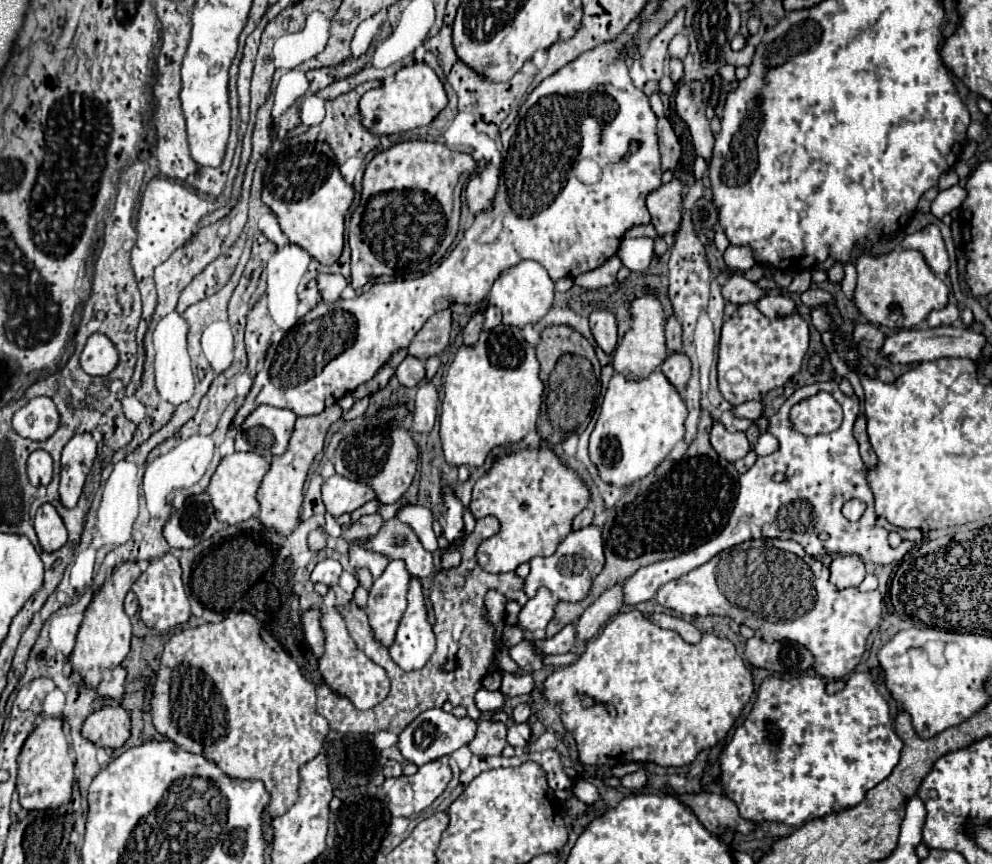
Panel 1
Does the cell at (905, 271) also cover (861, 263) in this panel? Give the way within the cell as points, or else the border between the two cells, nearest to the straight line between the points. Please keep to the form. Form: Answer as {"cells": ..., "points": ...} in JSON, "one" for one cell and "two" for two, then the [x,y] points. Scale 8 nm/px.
{"cells":"one","points":[[889,272]]}

